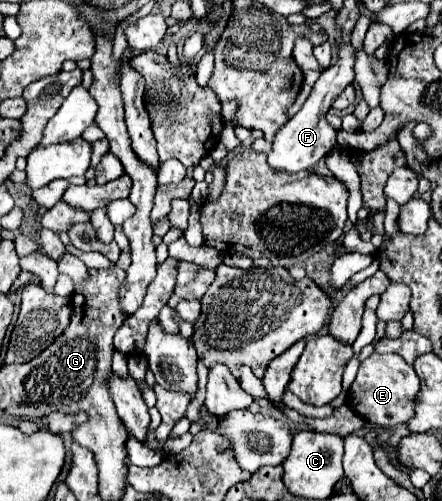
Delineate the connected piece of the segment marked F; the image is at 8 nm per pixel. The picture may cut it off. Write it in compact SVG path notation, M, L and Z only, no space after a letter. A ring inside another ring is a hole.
M342 46L338 50L338 62L328 66L316 84L312 86L312 92L308 100L304 102L302 110L294 114L276 134L272 152L268 154L268 164L276 170L288 170L288 172L302 172L302 170L312 170L334 146L336 146L336 130L328 124L326 114L332 108L332 100L354 80L354 48L352 46Z

